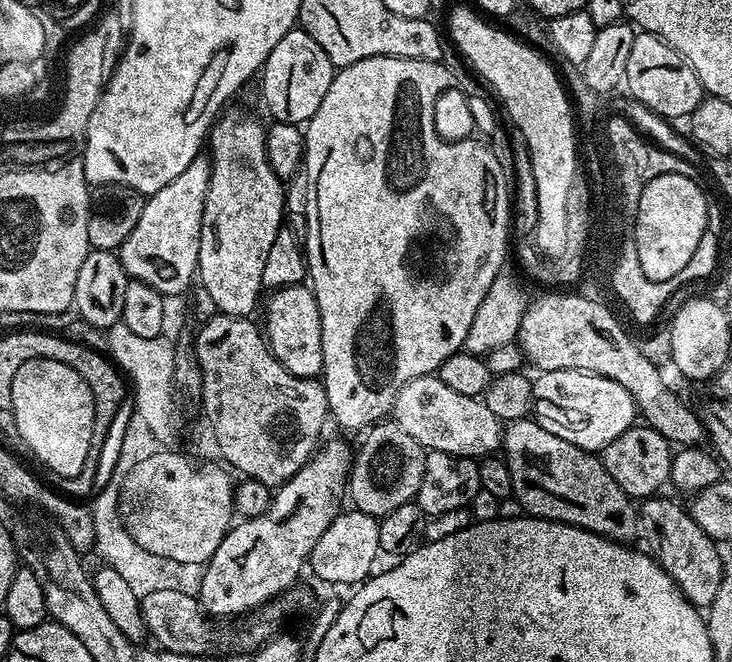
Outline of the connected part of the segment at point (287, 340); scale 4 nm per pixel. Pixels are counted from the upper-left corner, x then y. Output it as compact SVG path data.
M307 283L291 284L285 288L275 289L271 293L272 296L268 300L268 313L264 318L268 322L266 324L266 339L268 346L276 356L278 362L282 362L282 366L286 366L286 370L290 370L290 374L301 376L302 378L316 378L323 373L322 366L322 318L318 310L318 302L313 294L311 287Z

